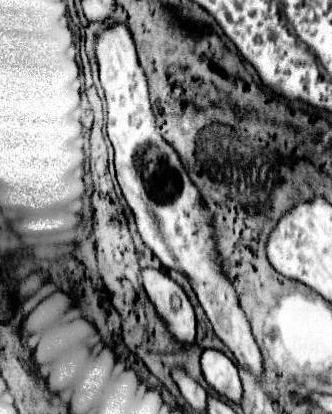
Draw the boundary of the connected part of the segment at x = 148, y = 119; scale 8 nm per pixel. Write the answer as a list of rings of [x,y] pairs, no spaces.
[[[124,25],[106,29],[96,41],[96,57],[100,65],[100,83],[108,101],[108,137],[116,153],[116,177],[126,203],[136,217],[142,241],[166,269],[176,269],[190,279],[216,335],[230,347],[240,365],[260,375],[260,349],[252,337],[250,323],[240,309],[238,293],[222,267],[216,249],[214,217],[198,187],[188,177],[176,149],[158,131],[148,97],[148,81],[138,63],[130,31]]]

